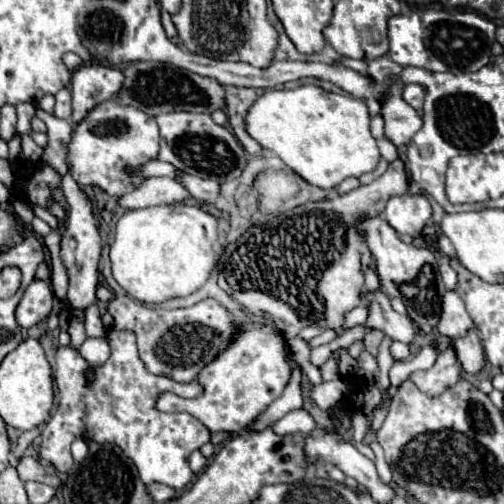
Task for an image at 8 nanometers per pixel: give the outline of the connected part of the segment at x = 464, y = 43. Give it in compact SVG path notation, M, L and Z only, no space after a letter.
M413 10L407 16L389 18L389 58L401 66L417 66L431 72L475 72L491 58L495 24L475 12Z

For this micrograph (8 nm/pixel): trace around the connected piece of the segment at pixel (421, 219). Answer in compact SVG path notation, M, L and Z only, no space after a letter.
M403 194L389 198L385 206L385 220L399 232L417 236L431 222L431 204L423 194Z

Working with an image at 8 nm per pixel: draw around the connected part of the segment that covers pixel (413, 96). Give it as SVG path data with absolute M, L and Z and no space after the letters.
M407 84L405 90L403 90L403 98L415 110L421 110L423 108L423 102L425 102L425 88L421 84Z

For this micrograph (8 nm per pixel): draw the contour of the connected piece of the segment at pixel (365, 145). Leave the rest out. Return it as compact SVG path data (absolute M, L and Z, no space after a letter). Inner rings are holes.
M303 84L291 90L265 90L245 116L251 138L255 138L263 148L275 152L289 168L319 188L335 188L349 176L359 178L361 174L375 170L379 162L379 148L369 132L369 122L369 110L361 100L347 94L333 94L313 84ZM349 118L355 118L355 126L349 124Z

